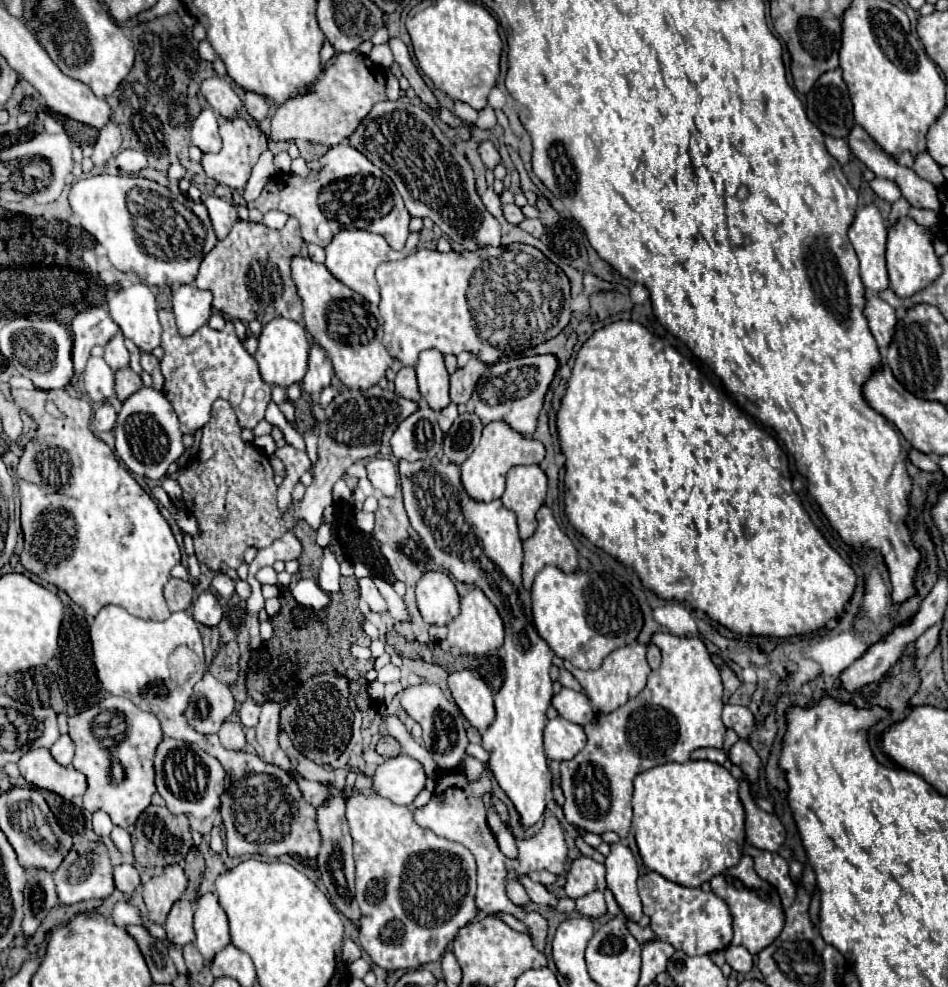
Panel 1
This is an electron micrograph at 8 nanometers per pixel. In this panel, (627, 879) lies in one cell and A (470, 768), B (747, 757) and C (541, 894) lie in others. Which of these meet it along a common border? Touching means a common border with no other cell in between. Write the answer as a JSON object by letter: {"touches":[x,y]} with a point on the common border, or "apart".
{"A":"apart","B":"apart","C":"apart"}

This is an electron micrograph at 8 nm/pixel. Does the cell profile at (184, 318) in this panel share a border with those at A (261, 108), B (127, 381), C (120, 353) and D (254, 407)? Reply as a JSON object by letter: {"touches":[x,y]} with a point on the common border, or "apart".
{"A":"apart","B":"apart","C":"apart","D":{"touches":[177,327]}}

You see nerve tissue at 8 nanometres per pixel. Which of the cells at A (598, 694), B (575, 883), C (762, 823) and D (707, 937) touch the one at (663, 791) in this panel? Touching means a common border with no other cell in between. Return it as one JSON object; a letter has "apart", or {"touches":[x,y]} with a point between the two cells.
{"A":"apart","B":"apart","C":{"touches":[741,802]},"D":{"touches":[673,881]}}

